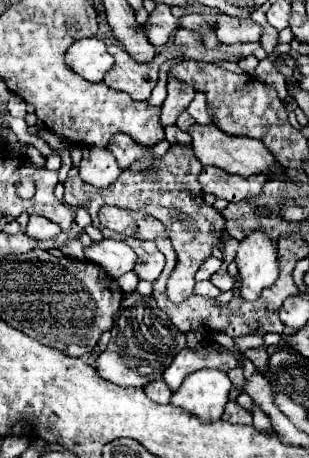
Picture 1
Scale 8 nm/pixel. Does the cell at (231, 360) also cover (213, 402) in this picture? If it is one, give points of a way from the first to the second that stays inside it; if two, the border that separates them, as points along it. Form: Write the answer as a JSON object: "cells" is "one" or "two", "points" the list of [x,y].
{"cells":"two","points":[[173,393],[180,388],[184,378],[193,374],[196,370],[219,368],[227,372]]}

